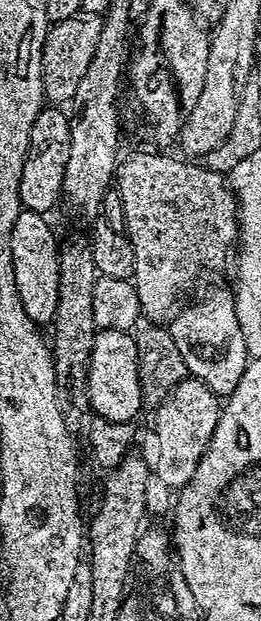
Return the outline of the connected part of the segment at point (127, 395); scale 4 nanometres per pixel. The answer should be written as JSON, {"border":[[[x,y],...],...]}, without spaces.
{"border":[[[119,329],[98,330],[91,345],[89,406],[96,418],[116,423],[133,423],[136,415],[142,414],[139,353],[130,332]]]}

